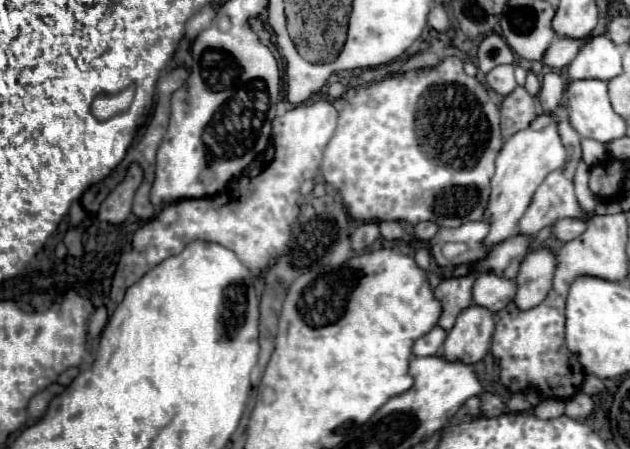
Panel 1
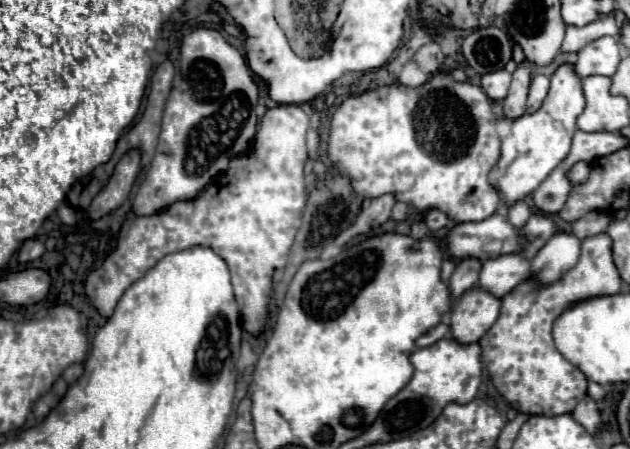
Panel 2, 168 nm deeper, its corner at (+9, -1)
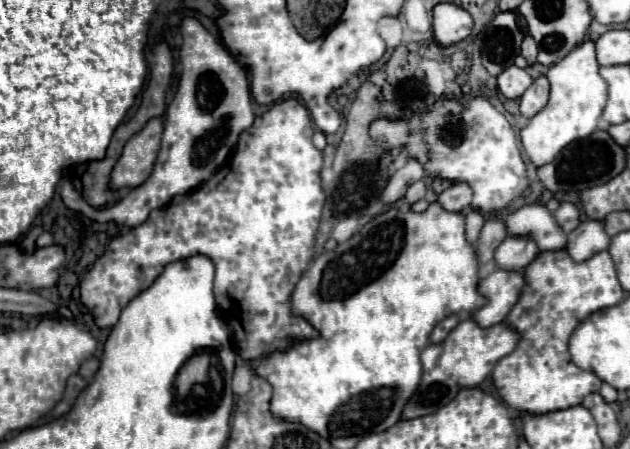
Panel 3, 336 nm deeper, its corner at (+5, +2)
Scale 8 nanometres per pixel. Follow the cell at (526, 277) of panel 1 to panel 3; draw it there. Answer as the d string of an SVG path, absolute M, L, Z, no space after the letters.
M584 220L574 232L568 234L568 242L564 250L570 254L574 262L588 260L590 256L606 250L610 244L610 238L606 236L602 222L598 220Z

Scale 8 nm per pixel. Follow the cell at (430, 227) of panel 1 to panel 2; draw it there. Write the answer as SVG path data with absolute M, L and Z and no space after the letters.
M430 209L428 215L426 215L426 223L428 223L430 231L438 231L438 229L442 229L442 227L446 227L450 223L450 217L444 211Z

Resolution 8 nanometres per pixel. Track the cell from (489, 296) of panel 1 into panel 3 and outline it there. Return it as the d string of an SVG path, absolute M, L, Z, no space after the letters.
M506 236L506 240L494 252L496 266L508 272L524 270L536 256L538 256L538 246L534 244L534 240L518 236Z

